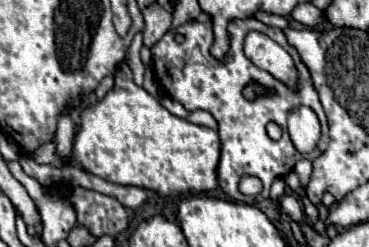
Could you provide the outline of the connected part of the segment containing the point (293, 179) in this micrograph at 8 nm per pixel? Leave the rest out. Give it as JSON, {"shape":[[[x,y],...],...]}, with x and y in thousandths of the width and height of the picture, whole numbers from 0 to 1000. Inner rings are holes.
{"shape":[[[799,692],[778,700],[767,725],[772,725],[772,741],[783,749],[783,765],[789,765],[805,798],[827,798],[827,765],[816,757],[816,741],[810,741],[810,709],[805,709]]]}

